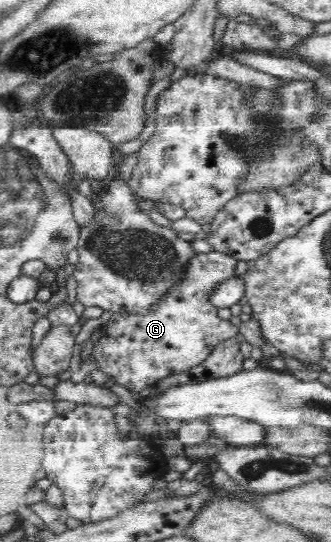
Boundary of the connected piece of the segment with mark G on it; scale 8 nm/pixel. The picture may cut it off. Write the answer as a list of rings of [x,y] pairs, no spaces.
[[[218,250],[193,251],[182,264],[178,279],[148,309],[121,309],[114,312],[107,324],[100,327],[101,336],[95,343],[95,362],[98,369],[115,383],[139,393],[145,388],[155,387],[168,376],[203,364],[218,344],[240,332],[239,326],[219,317],[219,307],[211,301],[213,292],[225,280],[236,276],[237,261],[234,256]]]

